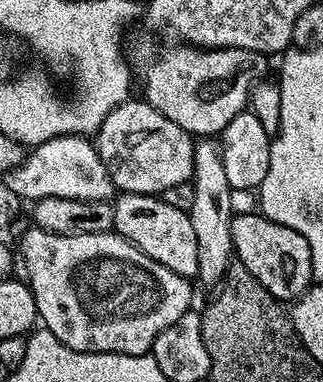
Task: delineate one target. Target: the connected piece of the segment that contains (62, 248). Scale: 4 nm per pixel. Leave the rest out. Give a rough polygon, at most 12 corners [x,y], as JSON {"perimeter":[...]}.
{"perimeter":[[117,233],[22,235],[68,349],[145,355],[191,280]]}

